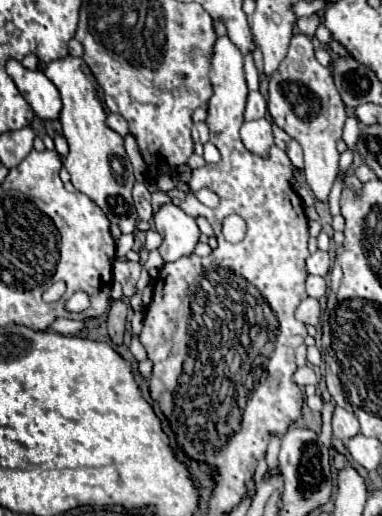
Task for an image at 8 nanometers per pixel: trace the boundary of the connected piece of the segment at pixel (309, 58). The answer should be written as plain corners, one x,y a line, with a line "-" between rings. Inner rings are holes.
293,35
285,59
269,77
267,109
273,123
277,123
277,127
281,127
303,147
307,183
317,199
327,201
327,195
339,173
339,151
335,145
337,139
341,139
347,113
329,67
323,67
315,59
315,49
307,35

